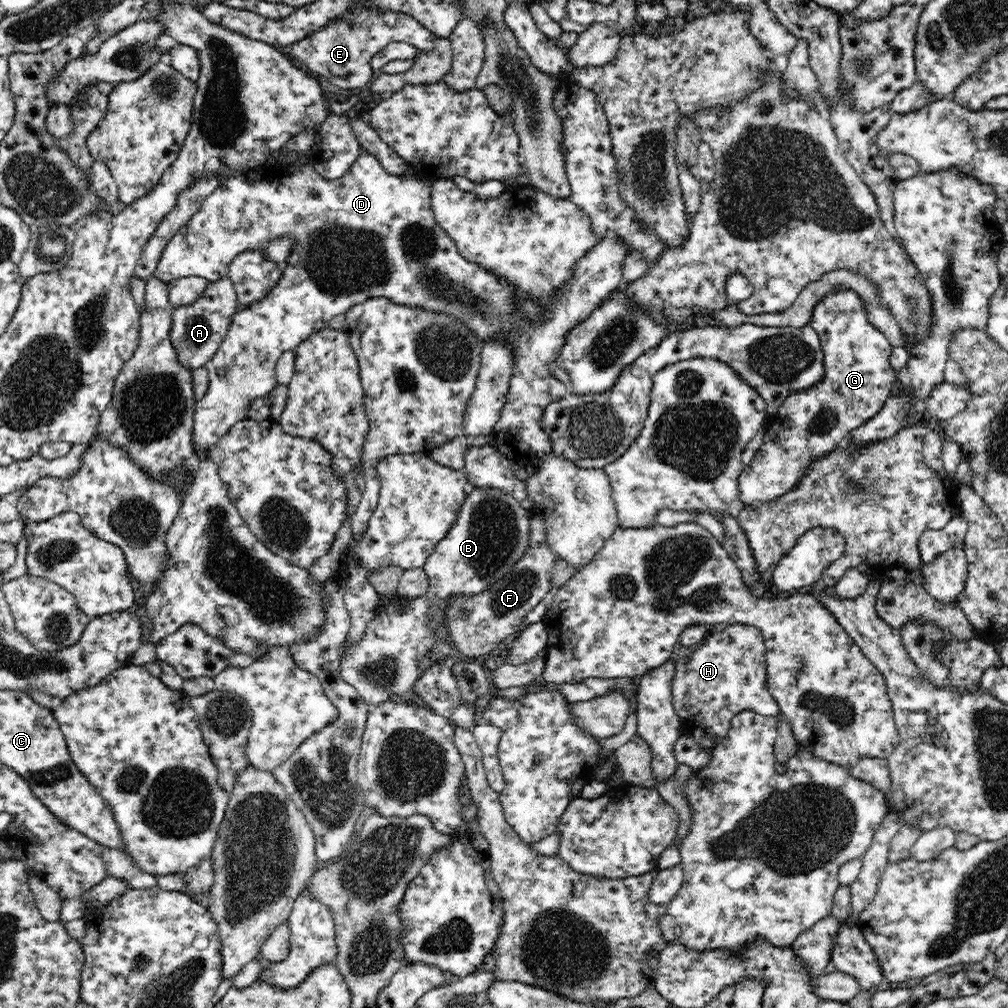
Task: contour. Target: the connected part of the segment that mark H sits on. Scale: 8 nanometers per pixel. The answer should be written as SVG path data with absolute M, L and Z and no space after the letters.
M746 624L711 630L704 644L675 662L671 704L681 721L682 735L695 738L699 748L714 749L728 736L732 718L751 710L777 716L778 701L767 685L766 647L761 631Z

